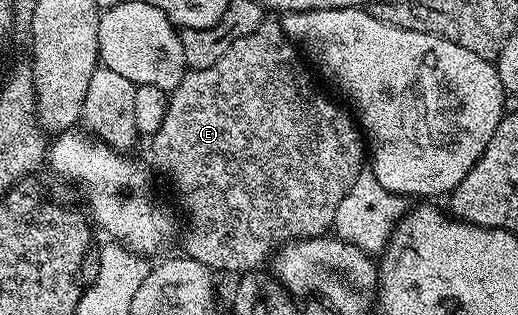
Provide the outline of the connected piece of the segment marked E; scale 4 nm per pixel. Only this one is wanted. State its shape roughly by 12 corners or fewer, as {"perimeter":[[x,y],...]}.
{"perimeter":[[264,20],[150,135],[186,257],[255,272],[334,227],[350,109]]}

